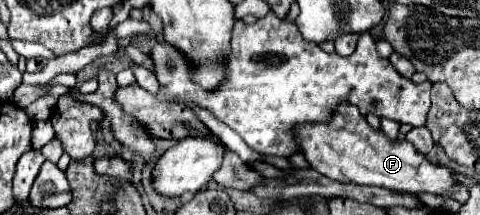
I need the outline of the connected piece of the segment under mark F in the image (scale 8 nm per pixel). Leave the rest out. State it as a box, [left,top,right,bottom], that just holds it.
[295,103,459,195]

